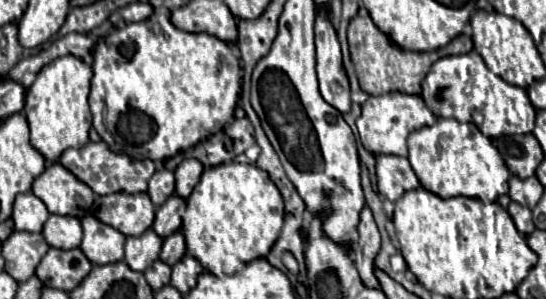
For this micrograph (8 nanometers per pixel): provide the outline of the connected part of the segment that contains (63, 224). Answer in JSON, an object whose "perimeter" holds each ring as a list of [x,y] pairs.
{"perimeter":[[[49,215],[43,225],[43,237],[49,247],[55,249],[75,249],[81,245],[83,229],[77,217],[63,217],[63,215]]]}

